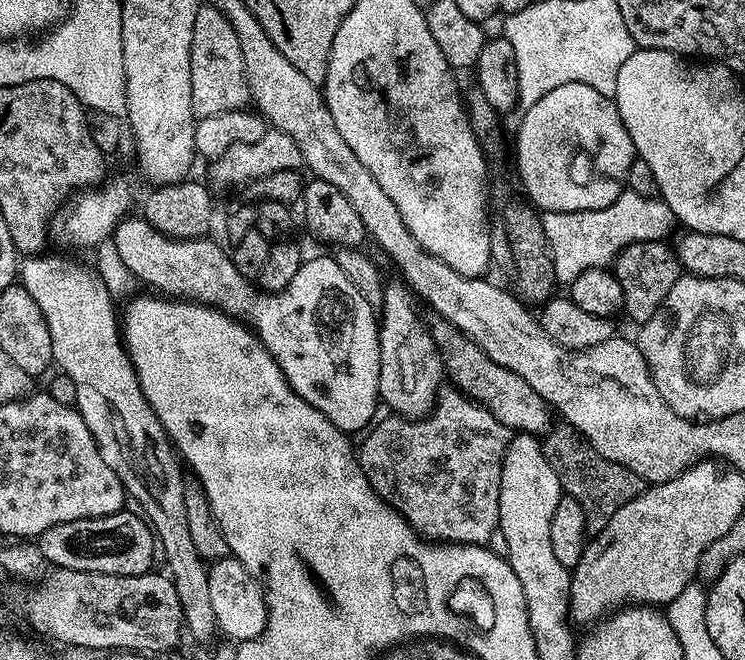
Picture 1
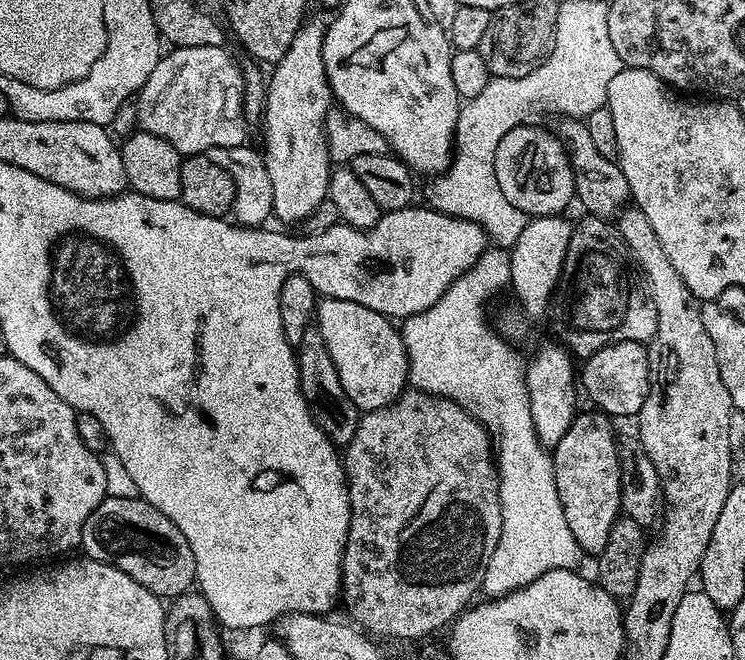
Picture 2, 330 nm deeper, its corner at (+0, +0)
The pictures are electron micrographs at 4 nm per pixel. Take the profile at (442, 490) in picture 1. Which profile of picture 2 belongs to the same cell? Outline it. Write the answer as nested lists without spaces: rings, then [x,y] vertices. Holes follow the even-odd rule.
[[[409,387],[401,392],[399,400],[389,404],[387,408],[366,412],[359,417],[353,440],[343,449],[342,463],[344,476],[348,480],[348,497],[352,513],[344,557],[340,563],[340,586],[342,604],[348,607],[349,614],[353,616],[351,619],[365,633],[376,638],[389,636],[392,640],[420,640],[423,636],[438,631],[443,624],[444,627],[451,625],[452,621],[465,611],[466,605],[473,599],[471,596],[483,589],[490,554],[494,554],[494,546],[498,546],[498,538],[502,534],[500,475],[496,473],[493,437],[470,413],[452,400]]]

